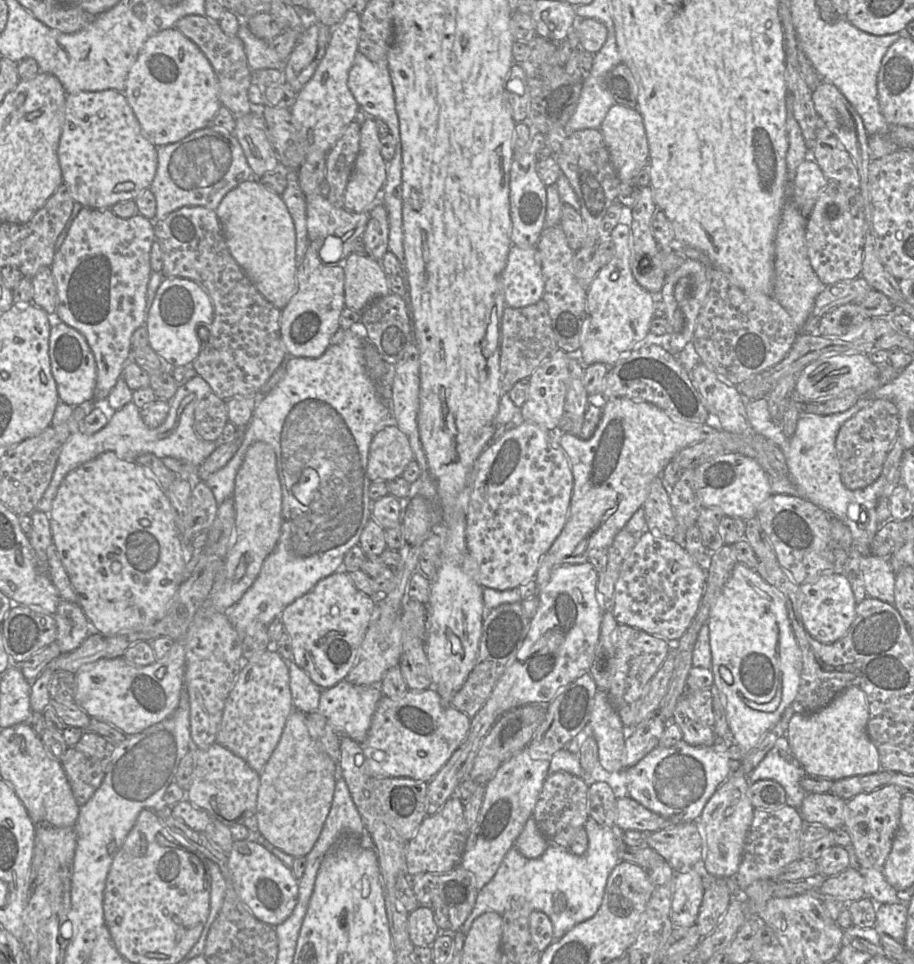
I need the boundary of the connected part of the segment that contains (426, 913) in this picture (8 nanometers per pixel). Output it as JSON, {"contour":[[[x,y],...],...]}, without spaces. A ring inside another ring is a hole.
{"contour":[[[419,906],[408,915],[408,934],[415,947],[430,946],[440,933],[431,907]]]}

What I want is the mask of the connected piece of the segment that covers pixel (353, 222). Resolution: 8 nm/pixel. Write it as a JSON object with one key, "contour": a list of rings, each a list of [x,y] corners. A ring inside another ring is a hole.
{"contour":[[[323,195],[305,196],[307,232],[310,242],[314,243],[314,252],[320,252],[328,237],[336,237],[343,241],[343,262],[352,253],[352,242],[361,238],[369,220],[369,211],[351,212],[345,208],[334,207]]]}

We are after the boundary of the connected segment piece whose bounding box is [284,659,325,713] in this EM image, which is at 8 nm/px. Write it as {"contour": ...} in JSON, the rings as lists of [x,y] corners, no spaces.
{"contour":[[[284,659],[289,669],[290,691],[296,709],[303,713],[317,711],[323,690],[294,661]]]}

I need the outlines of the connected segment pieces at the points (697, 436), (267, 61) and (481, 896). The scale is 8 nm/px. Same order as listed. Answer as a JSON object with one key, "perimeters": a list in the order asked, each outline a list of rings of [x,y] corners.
{"perimeters":[[[[627,398],[606,399],[606,400],[602,401],[602,408],[603,408],[603,414],[602,414],[601,420],[598,423],[598,425],[594,431],[594,434],[592,435],[591,438],[589,438],[587,440],[583,440],[580,437],[578,437],[574,434],[571,434],[571,433],[563,433],[558,438],[558,443],[559,443],[560,447],[563,449],[563,451],[565,452],[566,456],[568,457],[568,459],[570,461],[571,470],[572,470],[572,474],[573,474],[573,491],[572,491],[567,521],[566,521],[561,533],[559,534],[559,536],[553,542],[553,544],[551,545],[549,550],[545,553],[545,555],[542,557],[540,564],[539,564],[539,567],[538,567],[538,570],[536,572],[534,581],[536,583],[537,594],[534,597],[521,602],[522,609],[524,610],[525,615],[529,619],[532,619],[537,612],[537,609],[539,606],[539,593],[549,582],[554,569],[556,567],[558,567],[559,565],[562,565],[562,564],[580,564],[580,563],[588,562],[590,553],[592,551],[608,549],[610,547],[611,543],[613,542],[613,539],[616,536],[616,534],[622,528],[625,527],[625,525],[627,524],[629,519],[632,517],[632,515],[636,511],[638,511],[640,508],[642,508],[643,503],[648,496],[651,482],[655,478],[660,477],[660,475],[662,474],[665,467],[675,458],[677,453],[680,450],[682,450],[683,448],[685,448],[689,445],[695,444],[695,443],[702,442],[702,441],[718,442],[719,444],[721,444],[725,448],[726,453],[741,454],[741,455],[745,455],[745,456],[756,459],[759,462],[759,464],[762,466],[762,468],[766,471],[766,473],[770,479],[771,479],[771,477],[779,477],[779,474],[773,469],[773,467],[769,463],[769,459],[768,459],[766,453],[764,452],[764,444],[765,444],[767,438],[765,438],[759,434],[740,435],[740,434],[732,433],[732,432],[729,432],[729,431],[726,431],[723,429],[721,429],[721,430],[714,429],[714,428],[708,426],[706,424],[682,424],[682,423],[678,423],[678,422],[673,421],[665,412],[663,412],[661,409],[657,408],[656,406],[654,406],[651,403],[636,402],[636,401],[627,399]]],[[[247,19],[245,22],[241,22],[236,36],[244,43],[248,64],[252,72],[262,69],[285,70],[286,60],[279,57],[270,47],[269,42],[252,34]]],[[[590,817],[584,829],[588,848],[583,855],[575,855],[569,849],[549,842],[546,851],[534,859],[524,857],[515,847],[511,848],[493,878],[478,891],[474,908],[459,932],[467,934],[472,922],[483,913],[496,912],[503,916],[520,898],[530,903],[534,911],[541,911],[550,918],[554,941],[575,925],[592,918],[602,903],[608,877],[619,862],[621,831],[601,826]]]]}

